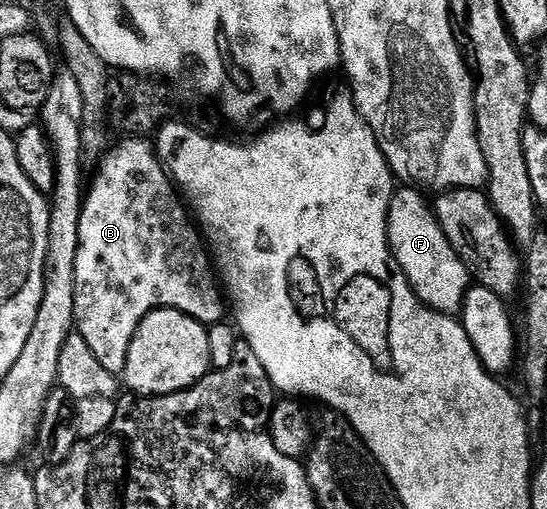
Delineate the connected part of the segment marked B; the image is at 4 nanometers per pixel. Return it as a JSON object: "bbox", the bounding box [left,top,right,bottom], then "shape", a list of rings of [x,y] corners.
{"bbox":[74,140,222,374],"shape":[[[126,140],[119,146],[115,152],[110,152],[106,156],[106,162],[102,169],[98,172],[98,181],[94,185],[89,185],[88,195],[84,200],[84,211],[82,213],[82,226],[80,228],[80,246],[78,247],[77,258],[77,286],[74,292],[74,307],[80,304],[86,304],[86,317],[78,320],[76,324],[77,331],[87,340],[88,346],[99,357],[110,372],[115,374],[125,373],[126,355],[130,349],[132,338],[138,332],[138,328],[144,322],[147,315],[156,308],[179,308],[181,312],[187,312],[190,316],[203,322],[211,322],[210,320],[218,320],[222,316],[222,308],[218,305],[218,300],[214,296],[198,296],[198,284],[194,280],[190,280],[187,284],[177,284],[174,280],[166,277],[168,270],[167,260],[158,260],[158,204],[154,204],[154,196],[158,196],[158,192],[162,192],[162,171],[164,171],[163,161],[160,159],[153,143],[149,144],[146,140]]]}

